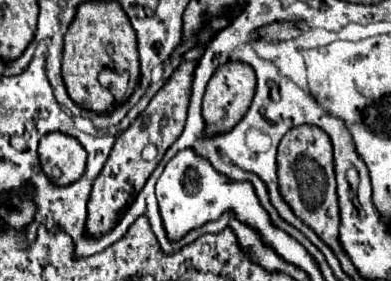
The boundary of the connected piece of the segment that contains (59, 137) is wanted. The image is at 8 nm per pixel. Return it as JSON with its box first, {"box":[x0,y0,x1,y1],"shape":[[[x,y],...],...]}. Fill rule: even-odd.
{"box":[39,131,87,185],"shape":[[[53,131],[41,137],[39,157],[45,175],[59,185],[69,185],[85,171],[87,151],[83,145],[61,131]]]}

